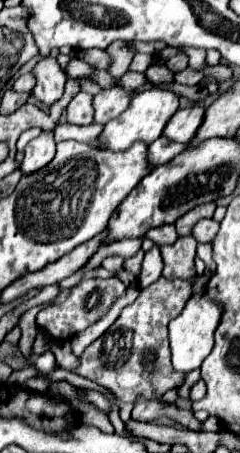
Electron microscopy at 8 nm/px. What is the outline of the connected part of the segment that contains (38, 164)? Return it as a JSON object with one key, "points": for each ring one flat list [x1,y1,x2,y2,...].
{"points":[[42,133,40,137,32,139,26,145,24,161,20,165,20,171,24,175,28,175,28,173,34,173,36,169,42,169,44,165,48,165,54,159,54,153,56,153,54,135,52,133]]}

